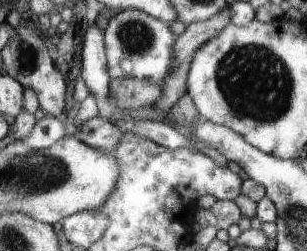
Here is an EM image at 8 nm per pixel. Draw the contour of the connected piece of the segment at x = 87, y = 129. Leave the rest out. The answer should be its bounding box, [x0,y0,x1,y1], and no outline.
[78,116,121,151]

